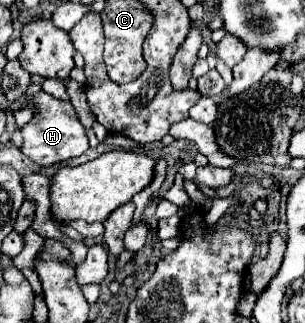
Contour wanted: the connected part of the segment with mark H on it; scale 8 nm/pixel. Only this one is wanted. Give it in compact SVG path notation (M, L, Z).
M40 91L34 99L34 105L38 105L38 113L34 113L34 119L22 127L22 153L36 161L40 167L54 165L72 157L78 157L88 151L88 137L84 133L82 123L78 121L74 107L68 101L60 101L44 91Z

